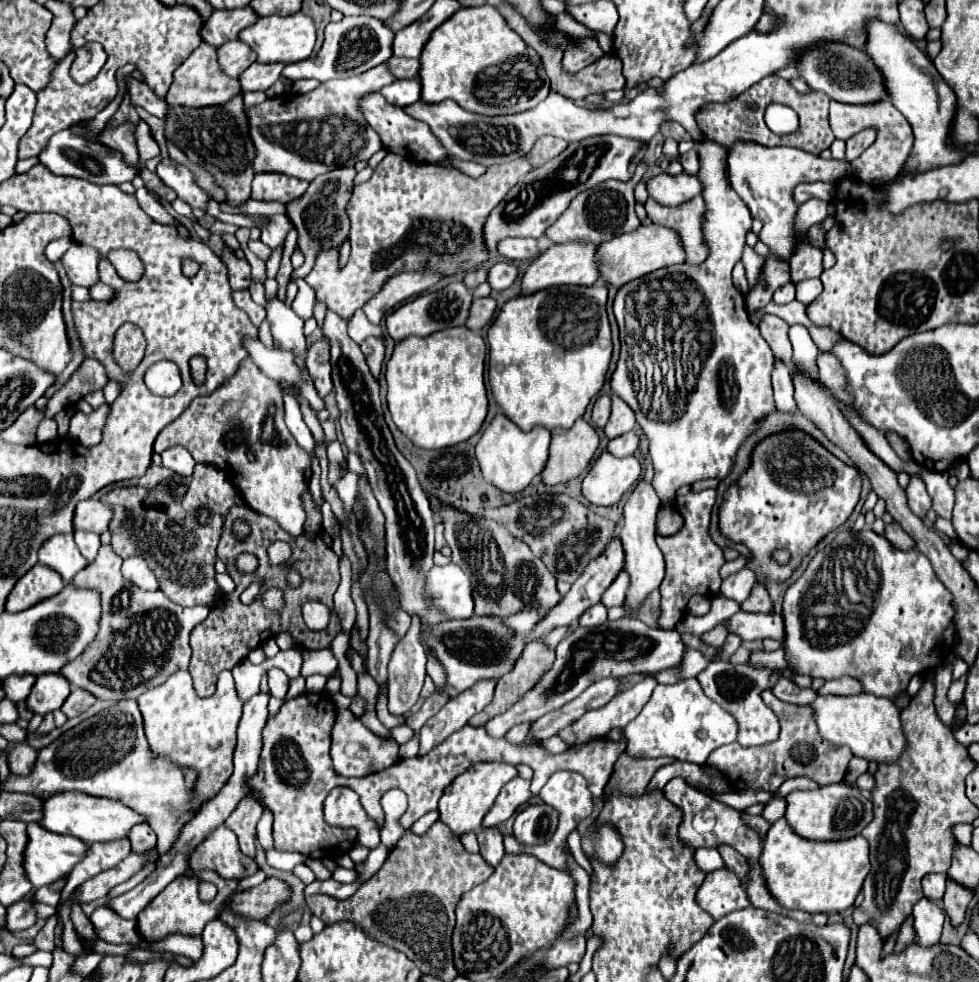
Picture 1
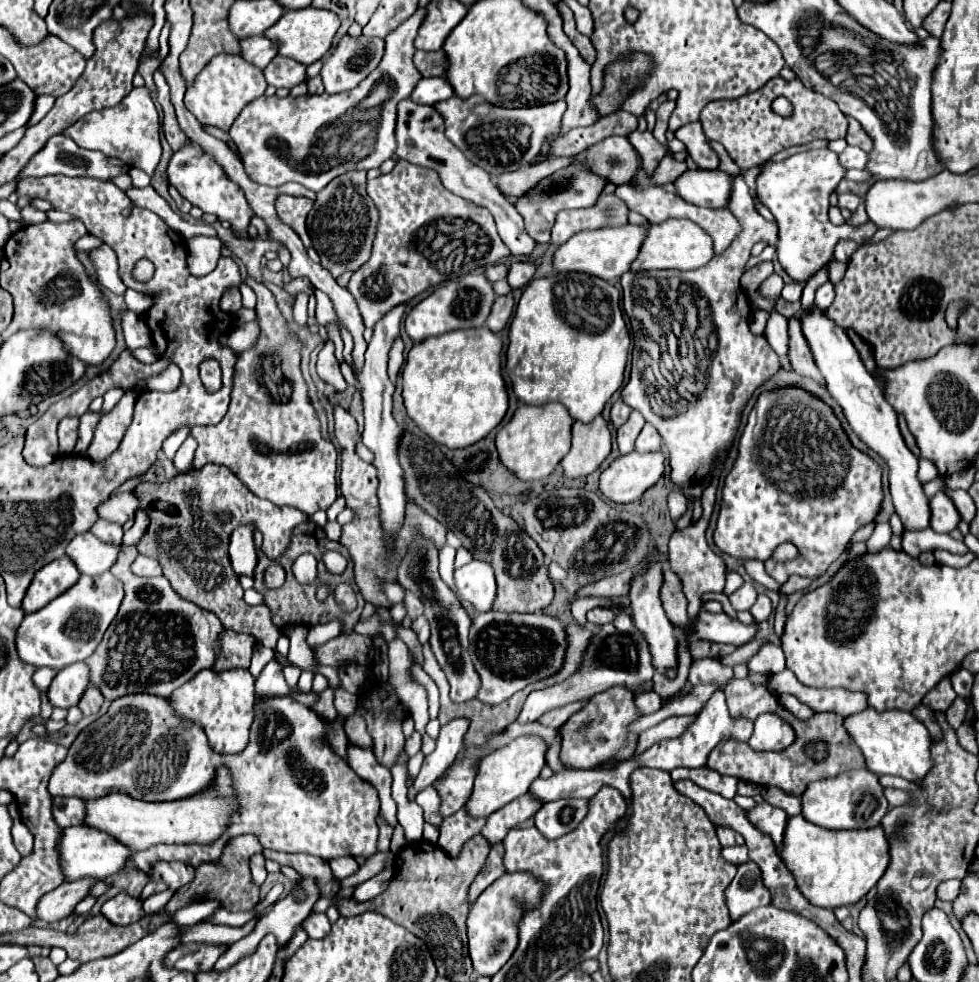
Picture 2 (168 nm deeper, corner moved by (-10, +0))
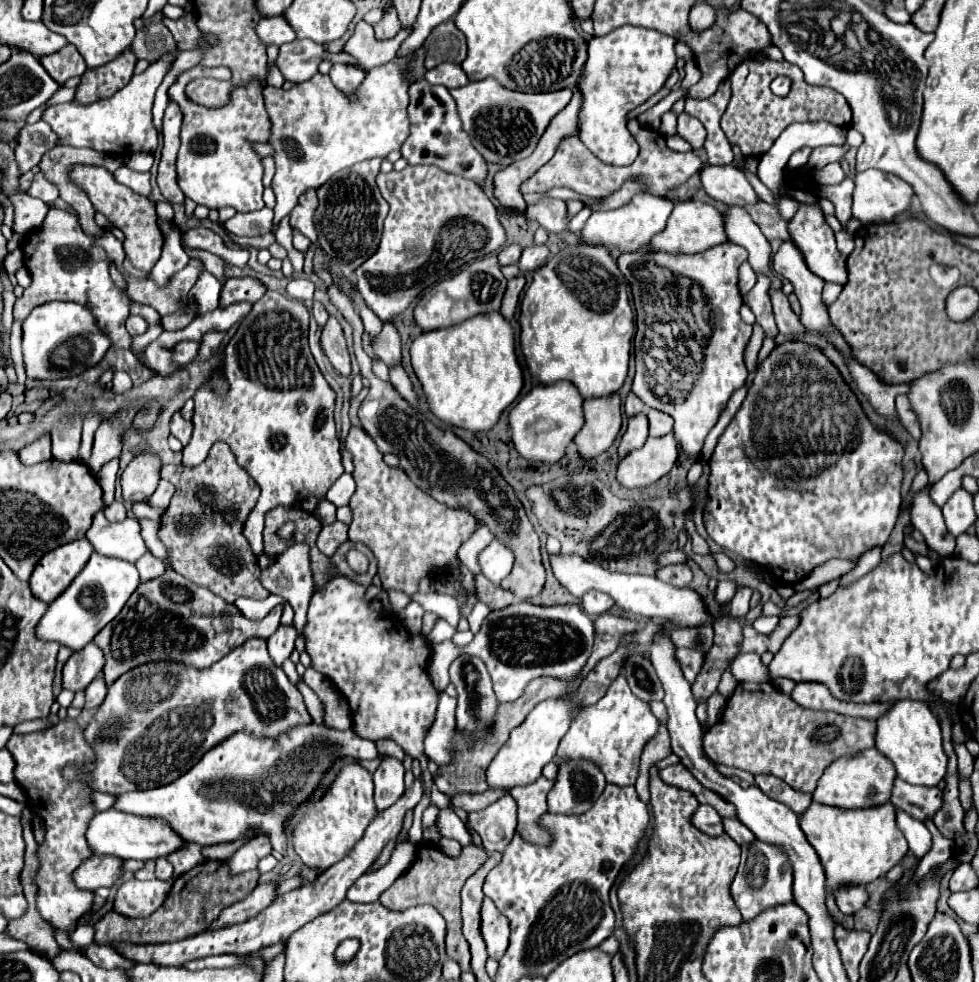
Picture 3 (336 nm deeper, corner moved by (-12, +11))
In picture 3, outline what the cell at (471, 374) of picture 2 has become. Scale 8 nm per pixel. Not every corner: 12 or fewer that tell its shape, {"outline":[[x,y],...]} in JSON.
{"outline":[[499,312],[423,332],[411,362],[431,412],[493,428],[523,388]]}

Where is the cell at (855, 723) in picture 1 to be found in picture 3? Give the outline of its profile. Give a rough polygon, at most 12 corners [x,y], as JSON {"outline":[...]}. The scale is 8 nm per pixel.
{"outline":[[899,700],[877,720],[875,746],[909,784],[947,774],[939,720]]}

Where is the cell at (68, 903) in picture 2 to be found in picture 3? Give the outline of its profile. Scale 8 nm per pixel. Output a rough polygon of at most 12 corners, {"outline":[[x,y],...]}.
{"outline":[[93,856],[75,870],[83,890],[113,886],[123,860]]}

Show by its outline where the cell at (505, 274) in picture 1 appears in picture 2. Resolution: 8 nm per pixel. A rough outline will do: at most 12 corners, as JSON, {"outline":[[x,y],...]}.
{"outline":[[529,261],[511,263],[507,281],[511,289],[525,287],[535,275]]}

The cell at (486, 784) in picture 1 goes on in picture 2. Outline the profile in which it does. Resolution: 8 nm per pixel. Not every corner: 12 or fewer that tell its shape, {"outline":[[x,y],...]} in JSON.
{"outline":[[519,737],[487,755],[465,803],[489,817],[527,793],[547,743]]}

